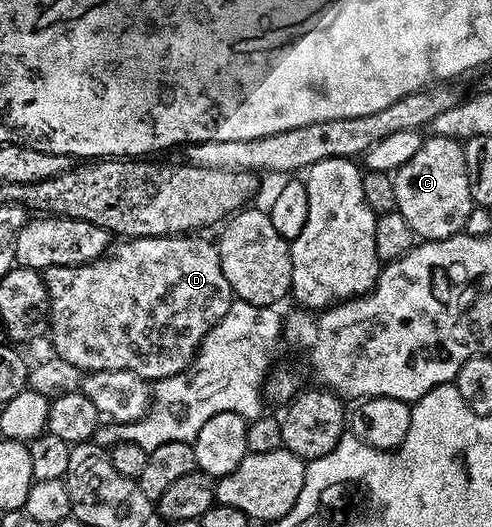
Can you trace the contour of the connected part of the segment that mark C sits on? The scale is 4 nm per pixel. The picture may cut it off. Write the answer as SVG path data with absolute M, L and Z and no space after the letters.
M434 134L422 139L419 150L415 150L415 158L397 169L393 181L396 212L407 218L407 226L411 226L414 237L422 241L446 240L458 235L465 227L467 214L471 214L475 206L467 182L465 150L460 139Z

